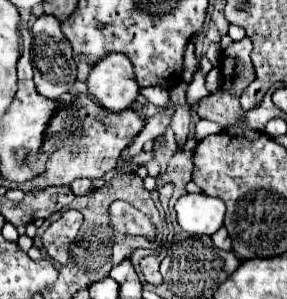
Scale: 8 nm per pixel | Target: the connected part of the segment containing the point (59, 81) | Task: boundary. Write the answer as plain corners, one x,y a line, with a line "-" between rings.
40,16
32,26
32,50
30,62
34,66
34,84
46,98
60,98
76,82
76,64
72,58
72,46
60,30
60,22
54,16

